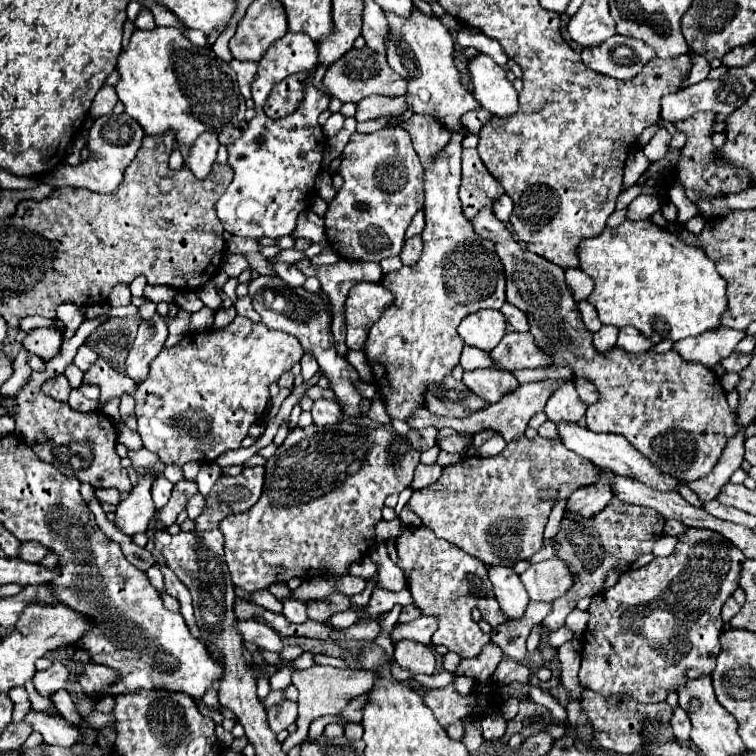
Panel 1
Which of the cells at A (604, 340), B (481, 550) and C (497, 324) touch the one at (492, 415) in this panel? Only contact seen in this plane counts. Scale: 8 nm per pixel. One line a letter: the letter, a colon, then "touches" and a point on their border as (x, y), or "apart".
A: apart
B: touches (515, 437)
C: apart

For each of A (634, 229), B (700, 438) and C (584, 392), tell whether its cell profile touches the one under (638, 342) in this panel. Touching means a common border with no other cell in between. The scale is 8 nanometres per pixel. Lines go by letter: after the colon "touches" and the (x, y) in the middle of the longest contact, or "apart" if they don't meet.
A: touches (639, 332)
B: touches (632, 352)
C: apart

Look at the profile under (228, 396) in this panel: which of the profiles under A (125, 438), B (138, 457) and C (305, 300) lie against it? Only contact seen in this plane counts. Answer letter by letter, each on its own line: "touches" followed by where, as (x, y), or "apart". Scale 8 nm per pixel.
A: touches (140, 437)
B: touches (152, 452)
C: touches (284, 332)

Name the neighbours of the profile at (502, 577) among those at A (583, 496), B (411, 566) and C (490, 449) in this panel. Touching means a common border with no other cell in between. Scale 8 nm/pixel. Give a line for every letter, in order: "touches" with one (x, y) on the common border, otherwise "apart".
A: apart
B: touches (493, 594)
C: apart

